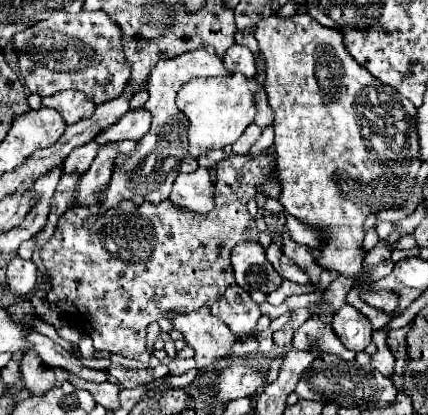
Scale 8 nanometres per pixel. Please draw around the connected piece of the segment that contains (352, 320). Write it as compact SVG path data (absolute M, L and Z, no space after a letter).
M343 305L335 315L331 323L335 335L339 341L353 351L363 351L371 343L371 325L369 319L365 319L355 307Z

